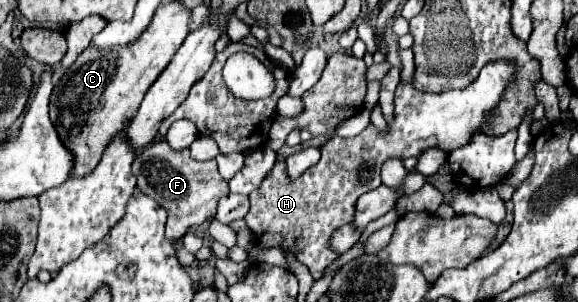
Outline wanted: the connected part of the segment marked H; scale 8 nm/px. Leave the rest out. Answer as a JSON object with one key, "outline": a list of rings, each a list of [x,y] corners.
{"outline":[[[488,63],[472,85],[448,93],[420,93],[410,83],[400,83],[394,95],[394,121],[386,131],[380,131],[370,123],[352,139],[330,139],[326,147],[322,147],[322,159],[298,179],[288,177],[286,161],[276,161],[262,185],[250,193],[250,211],[244,217],[256,243],[262,247],[284,247],[304,263],[318,281],[324,275],[324,269],[340,257],[340,253],[330,249],[332,233],[354,221],[360,195],[380,187],[382,163],[392,157],[418,157],[430,147],[454,151],[468,143],[470,135],[478,131],[486,115],[498,105],[514,71],[516,67],[512,67],[512,63]]]}

